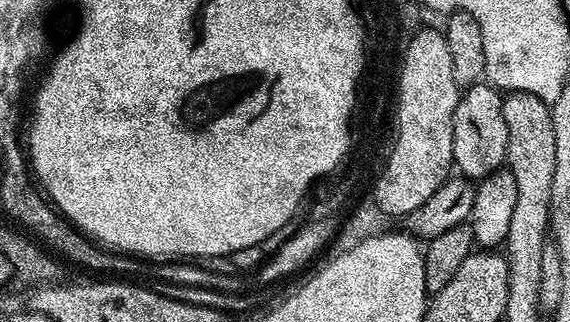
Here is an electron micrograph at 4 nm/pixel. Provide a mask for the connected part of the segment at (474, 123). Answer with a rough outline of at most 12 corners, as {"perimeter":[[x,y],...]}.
{"perimeter":[[467,87],[454,112],[452,161],[479,180],[508,157],[504,98]]}

